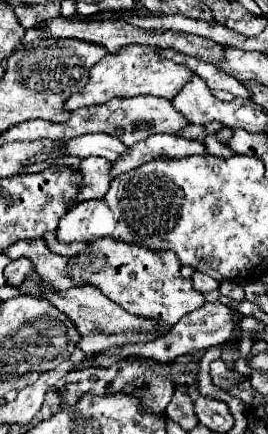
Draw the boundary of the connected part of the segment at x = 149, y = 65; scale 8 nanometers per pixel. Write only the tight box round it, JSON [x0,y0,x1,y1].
[67,44,193,110]

